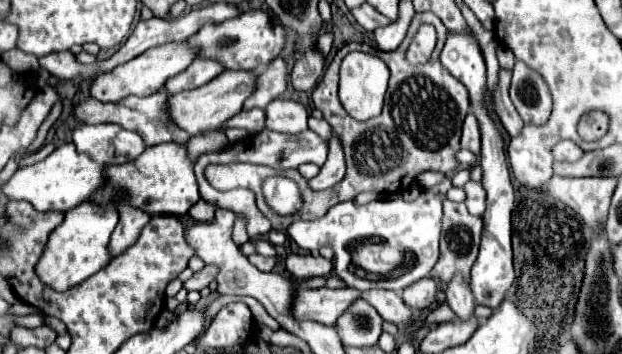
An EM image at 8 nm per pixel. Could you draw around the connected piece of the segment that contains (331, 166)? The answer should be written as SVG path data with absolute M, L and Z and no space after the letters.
M333 130L329 138L329 158L321 166L321 172L309 180L309 186L313 190L325 190L337 184L345 176L345 154L343 154L343 142L341 136Z

